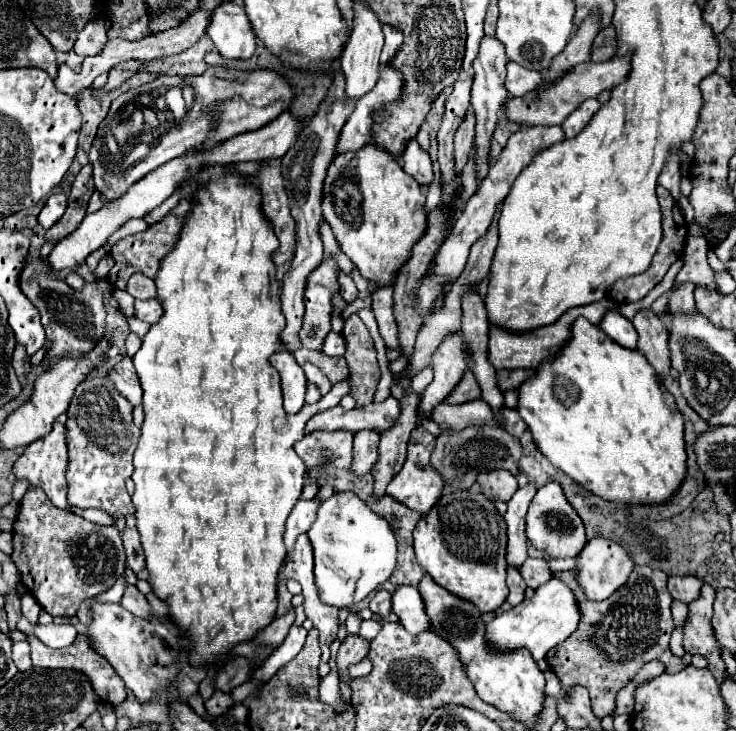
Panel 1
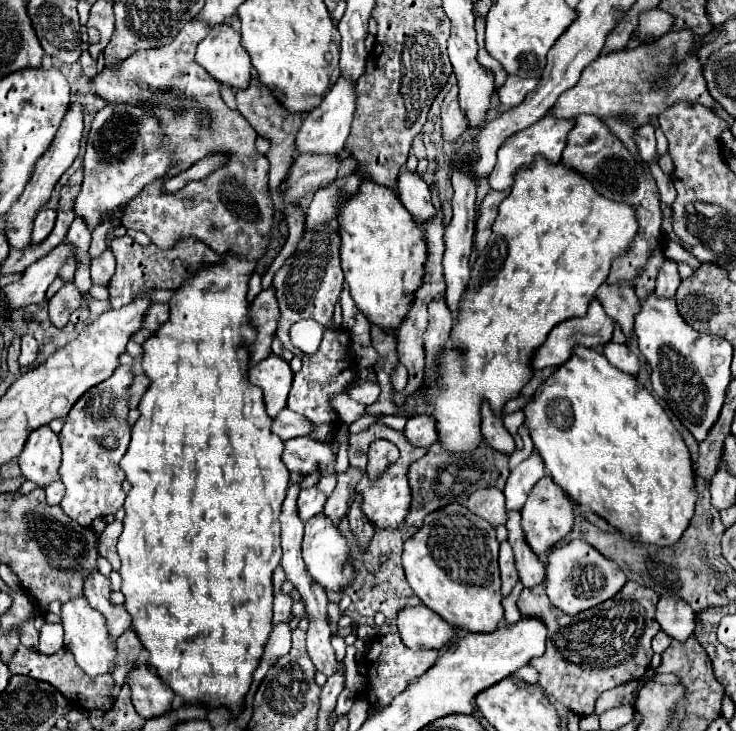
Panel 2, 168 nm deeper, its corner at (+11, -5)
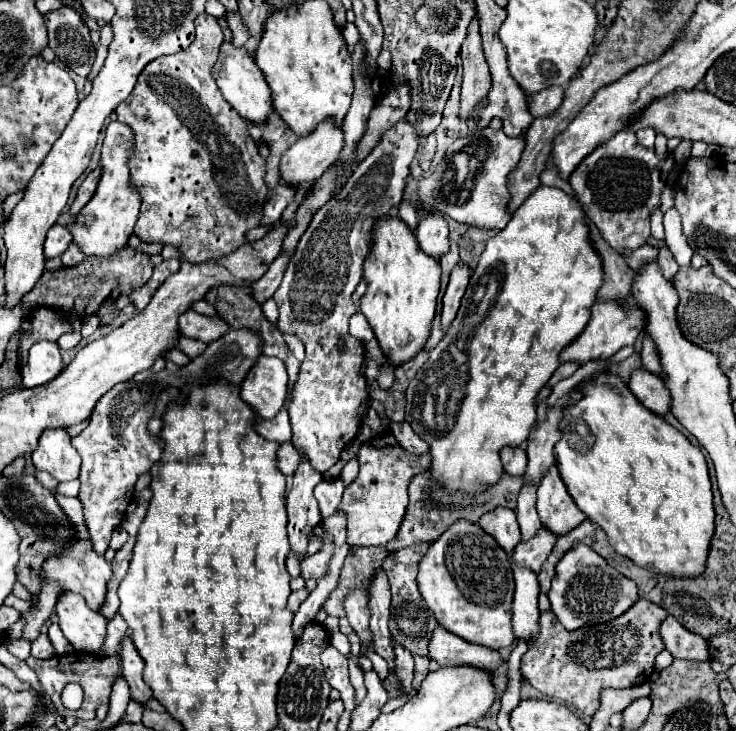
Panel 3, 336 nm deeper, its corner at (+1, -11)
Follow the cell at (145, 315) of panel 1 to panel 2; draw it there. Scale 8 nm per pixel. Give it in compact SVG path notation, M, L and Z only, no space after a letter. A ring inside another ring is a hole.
M153 304L149 308L149 314L145 314L143 328L157 330L161 324L165 324L165 320L169 320L169 306L167 304Z

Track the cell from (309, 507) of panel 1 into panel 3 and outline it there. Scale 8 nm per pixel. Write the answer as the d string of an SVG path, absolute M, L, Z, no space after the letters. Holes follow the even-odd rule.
M337 478L337 480L331 480L331 482L321 482L315 486L315 498L319 502L319 512L321 512L321 520L329 518L331 514L335 514L339 502L341 502L341 496L343 496L343 482Z

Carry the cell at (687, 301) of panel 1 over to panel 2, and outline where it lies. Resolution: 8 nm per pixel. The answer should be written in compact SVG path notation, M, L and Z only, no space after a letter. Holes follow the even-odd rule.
M665 260L663 266L659 268L657 274L657 286L655 286L655 294L657 296L669 296L675 298L677 286L681 282L681 276L677 272L677 264L673 260Z

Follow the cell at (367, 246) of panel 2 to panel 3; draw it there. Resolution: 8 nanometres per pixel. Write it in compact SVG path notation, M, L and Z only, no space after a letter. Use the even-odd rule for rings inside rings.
M437 212L419 216L415 234L397 216L389 216L387 220L379 220L379 224L375 224L371 254L367 254L367 264L363 264L363 280L367 282L367 292L361 298L361 312L369 320L379 346L387 354L387 360L395 366L411 360L425 346L431 334L441 280L441 266L435 258L443 256L447 250L449 226L445 216L439 216Z

